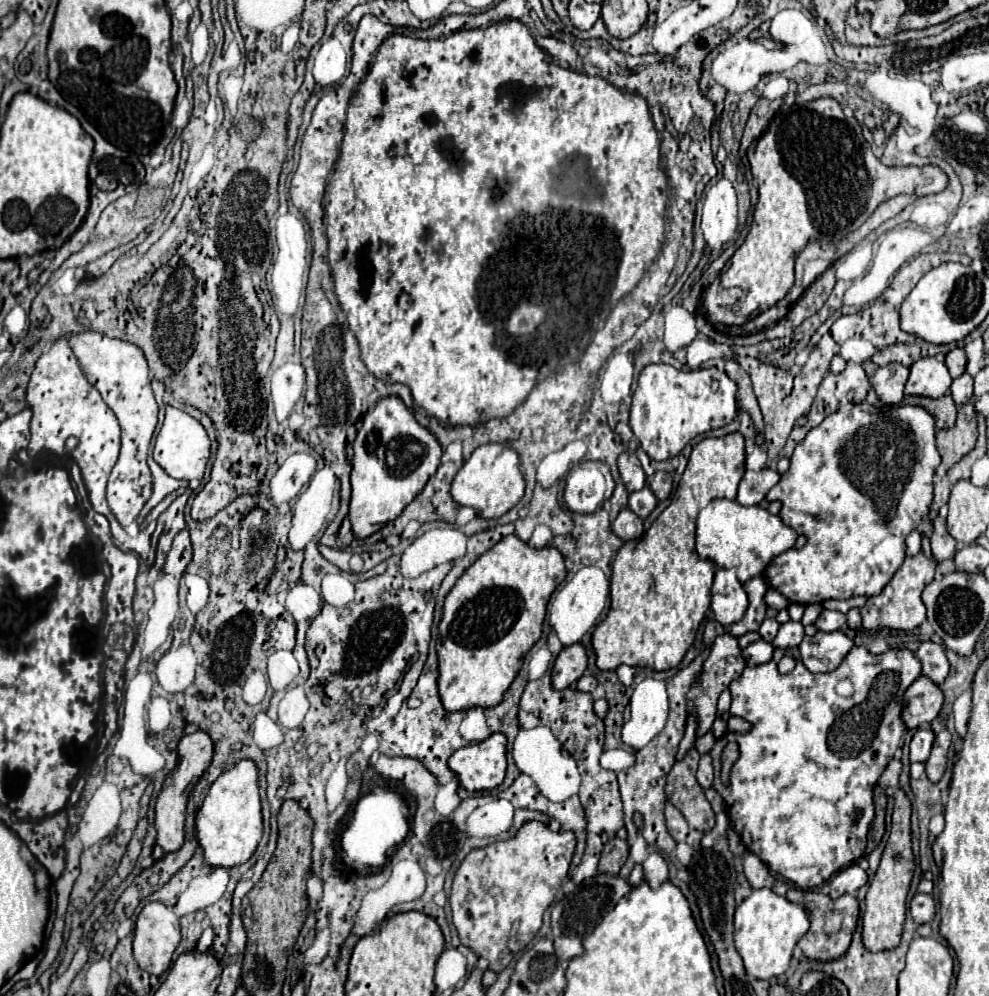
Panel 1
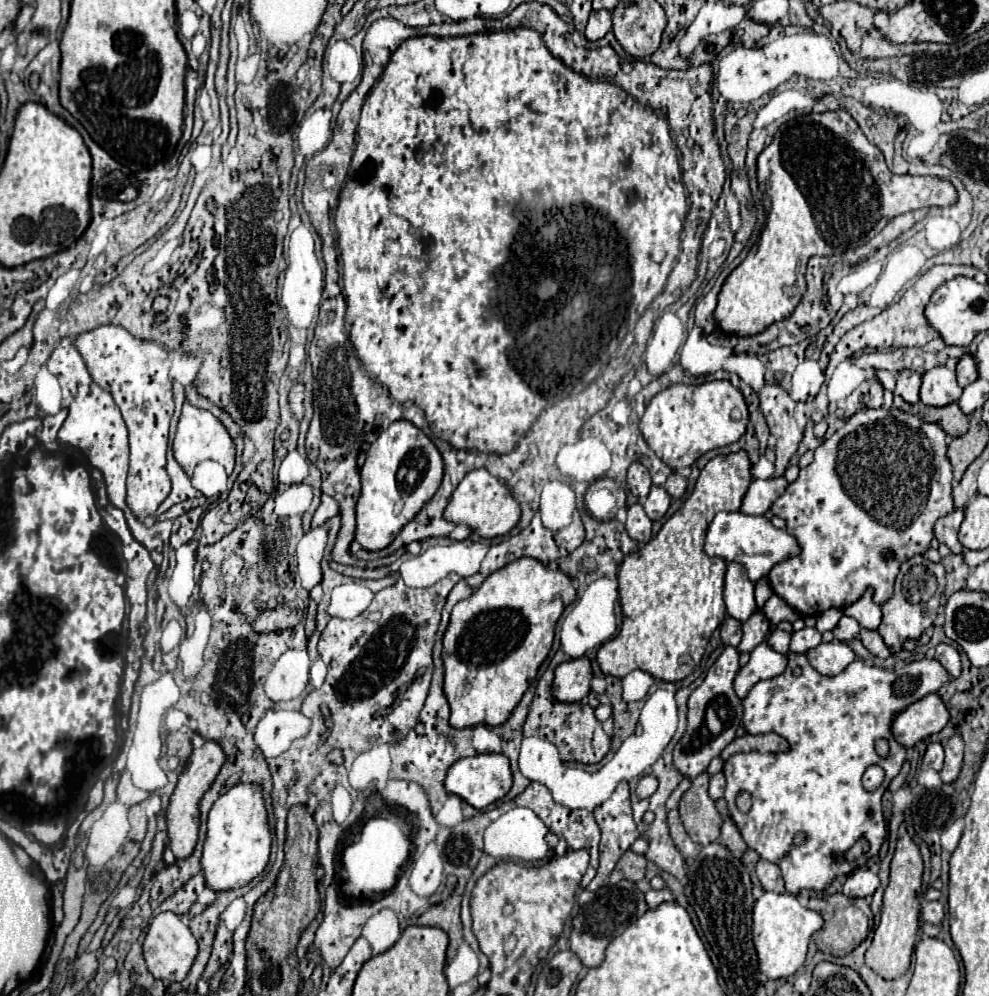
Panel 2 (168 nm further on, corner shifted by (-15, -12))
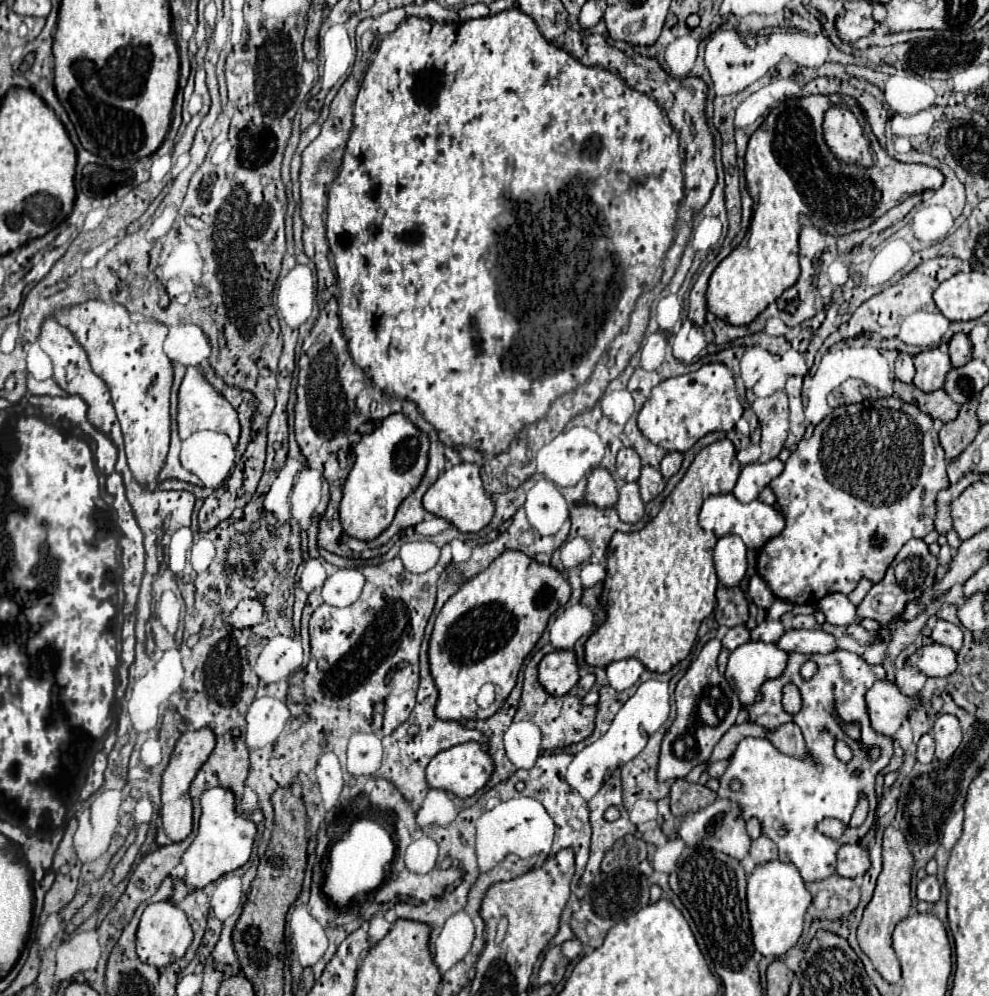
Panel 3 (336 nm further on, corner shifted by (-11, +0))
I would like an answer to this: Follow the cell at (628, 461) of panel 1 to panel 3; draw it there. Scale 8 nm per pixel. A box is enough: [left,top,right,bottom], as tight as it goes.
[617,448,641,482]

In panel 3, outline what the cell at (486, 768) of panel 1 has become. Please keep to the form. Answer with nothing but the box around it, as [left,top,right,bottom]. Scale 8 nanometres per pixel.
[425,742,493,798]

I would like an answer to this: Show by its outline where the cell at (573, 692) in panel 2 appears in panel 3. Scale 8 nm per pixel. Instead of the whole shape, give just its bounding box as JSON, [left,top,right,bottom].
[539,650,579,696]

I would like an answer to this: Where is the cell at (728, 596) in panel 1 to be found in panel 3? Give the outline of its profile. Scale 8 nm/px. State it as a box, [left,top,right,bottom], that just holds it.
[713,534,747,586]

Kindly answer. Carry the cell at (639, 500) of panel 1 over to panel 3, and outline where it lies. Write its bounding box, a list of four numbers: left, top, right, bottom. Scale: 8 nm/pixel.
[637,466,665,502]

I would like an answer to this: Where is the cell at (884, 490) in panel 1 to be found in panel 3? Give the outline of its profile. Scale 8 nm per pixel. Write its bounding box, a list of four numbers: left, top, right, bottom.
[757,396,949,604]

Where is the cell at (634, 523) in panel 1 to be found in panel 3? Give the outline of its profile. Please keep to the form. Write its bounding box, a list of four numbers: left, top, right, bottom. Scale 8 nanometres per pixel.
[615,482,645,524]

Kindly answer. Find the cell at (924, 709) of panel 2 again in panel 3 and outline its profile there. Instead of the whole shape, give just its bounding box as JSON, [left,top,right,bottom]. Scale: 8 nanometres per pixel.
[867,680,919,736]

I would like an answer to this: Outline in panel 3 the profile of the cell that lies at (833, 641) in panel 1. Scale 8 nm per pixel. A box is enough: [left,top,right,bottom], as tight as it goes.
[777,628,837,654]

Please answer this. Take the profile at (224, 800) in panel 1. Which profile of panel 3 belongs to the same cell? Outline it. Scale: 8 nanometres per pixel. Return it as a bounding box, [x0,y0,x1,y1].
[181,788,257,888]

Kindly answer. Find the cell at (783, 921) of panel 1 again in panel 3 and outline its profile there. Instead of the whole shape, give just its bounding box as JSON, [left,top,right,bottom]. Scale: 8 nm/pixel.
[747,860,811,956]

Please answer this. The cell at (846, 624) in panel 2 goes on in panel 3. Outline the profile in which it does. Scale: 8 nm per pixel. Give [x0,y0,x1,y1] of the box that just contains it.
[819,592,857,626]

